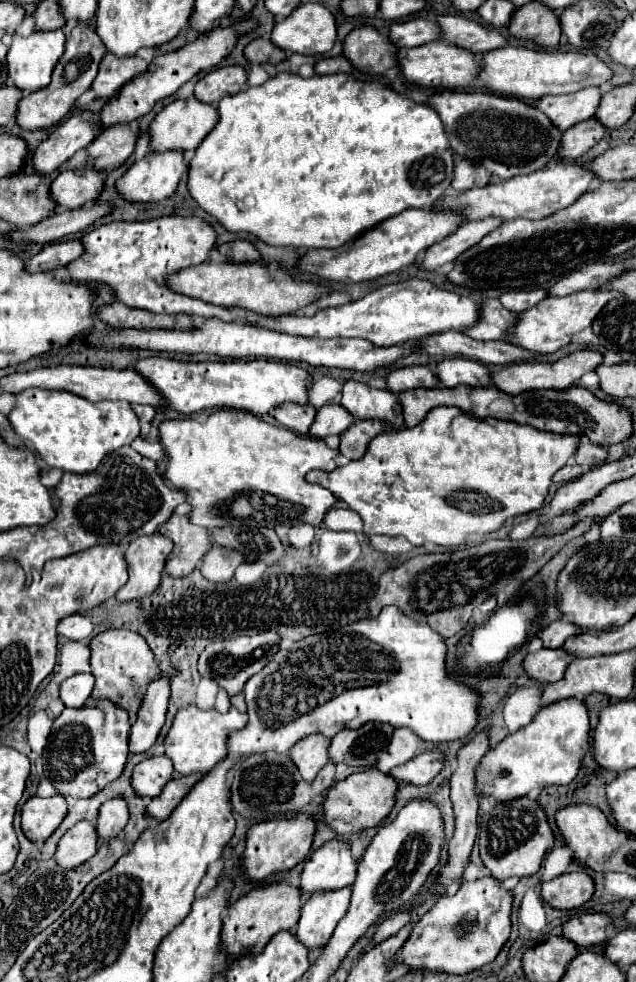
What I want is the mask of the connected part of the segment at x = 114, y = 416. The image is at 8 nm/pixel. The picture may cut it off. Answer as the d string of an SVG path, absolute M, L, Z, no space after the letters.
M21 391L7 419L25 445L35 449L49 467L59 467L71 473L95 471L105 455L129 445L139 435L139 421L127 401L89 403L67 391Z

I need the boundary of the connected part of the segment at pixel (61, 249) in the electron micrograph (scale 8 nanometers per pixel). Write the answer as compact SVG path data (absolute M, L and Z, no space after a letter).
M69 239L69 241L61 241L61 243L53 243L47 245L41 253L37 253L31 261L29 261L29 271L37 273L37 271L53 271L59 267L65 267L67 263L75 261L77 257L83 255L83 243L79 239Z

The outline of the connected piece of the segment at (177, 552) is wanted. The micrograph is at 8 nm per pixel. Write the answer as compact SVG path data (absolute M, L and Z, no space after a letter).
M171 515L159 533L169 537L175 545L165 561L165 573L171 577L185 577L191 573L199 565L205 551L211 547L207 529L191 525L189 517Z

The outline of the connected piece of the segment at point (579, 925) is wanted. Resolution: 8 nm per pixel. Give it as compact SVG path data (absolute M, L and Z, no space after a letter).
M587 913L575 917L563 925L563 935L571 939L577 947L601 945L607 939L607 927L611 925L611 917L607 913Z

